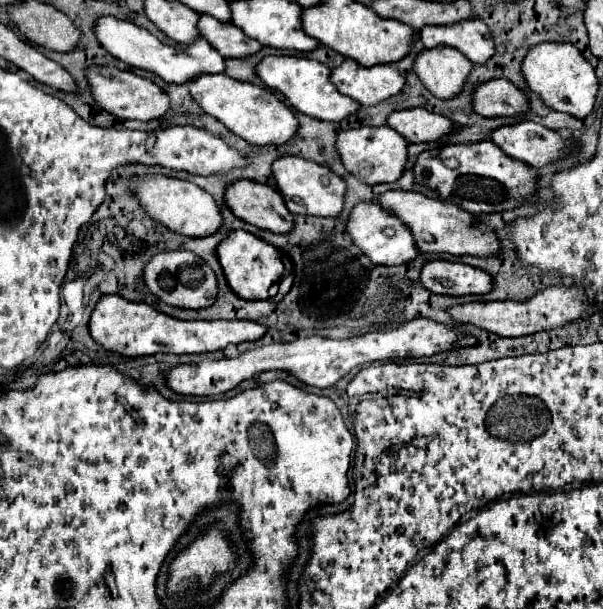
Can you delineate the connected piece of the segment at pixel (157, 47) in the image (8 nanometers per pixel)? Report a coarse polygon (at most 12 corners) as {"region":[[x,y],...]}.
{"region":[[99,18],[101,46],[129,66],[185,84],[223,74],[209,42],[163,44],[145,28]]}

